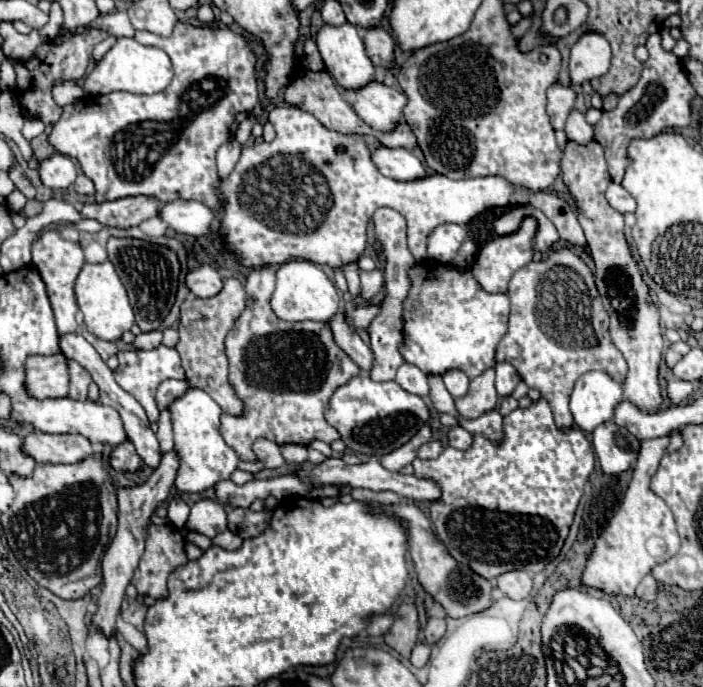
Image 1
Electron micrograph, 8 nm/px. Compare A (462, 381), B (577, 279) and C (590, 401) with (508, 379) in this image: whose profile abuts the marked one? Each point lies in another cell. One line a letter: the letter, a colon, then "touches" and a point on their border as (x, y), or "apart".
A: apart
B: touches (513, 366)
C: apart

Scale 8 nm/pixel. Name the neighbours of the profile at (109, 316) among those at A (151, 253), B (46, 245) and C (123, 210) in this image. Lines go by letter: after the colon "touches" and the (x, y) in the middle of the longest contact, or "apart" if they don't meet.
A: touches (125, 288)
B: touches (74, 290)
C: apart

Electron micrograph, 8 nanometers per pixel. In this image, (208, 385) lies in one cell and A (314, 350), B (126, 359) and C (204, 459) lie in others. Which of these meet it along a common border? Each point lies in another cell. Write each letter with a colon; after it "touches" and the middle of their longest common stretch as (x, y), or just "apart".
A: touches (227, 360)
B: touches (181, 362)
C: touches (210, 396)

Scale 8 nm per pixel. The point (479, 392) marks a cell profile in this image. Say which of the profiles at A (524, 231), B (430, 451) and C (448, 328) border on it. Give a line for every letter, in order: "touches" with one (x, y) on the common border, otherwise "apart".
A: apart
B: apart
C: touches (482, 372)

